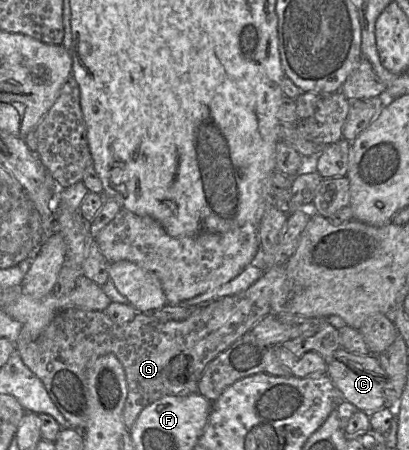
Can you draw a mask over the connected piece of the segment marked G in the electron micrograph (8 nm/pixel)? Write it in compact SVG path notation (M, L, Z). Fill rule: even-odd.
M285 264L264 271L263 275L244 292L227 296L218 301L199 305L192 309L188 318L182 321L161 322L152 313L137 313L135 318L118 325L103 311L68 309L59 312L43 333L32 339L27 328L22 328L16 342L23 363L42 381L52 402L66 419L68 426L79 431L87 423L87 386L86 372L100 356L113 354L122 364L128 386L128 395L123 409L123 421L128 430L136 422L145 407L156 400L170 395L172 381L179 375L190 374L190 379L201 379L207 365L237 339L248 333L271 311L271 298L278 292L286 278Z

